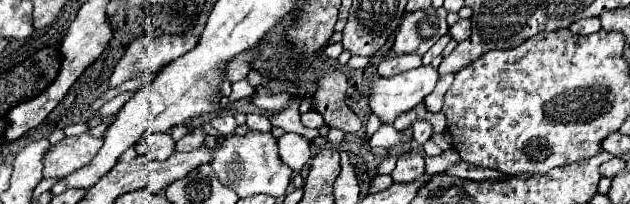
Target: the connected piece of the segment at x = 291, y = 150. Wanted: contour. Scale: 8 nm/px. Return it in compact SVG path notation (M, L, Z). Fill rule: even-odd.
M286 133L278 139L278 155L294 173L298 173L310 159L310 143L296 133Z

